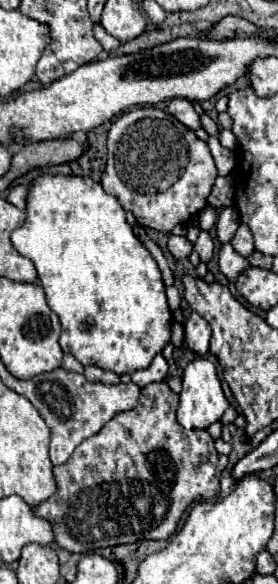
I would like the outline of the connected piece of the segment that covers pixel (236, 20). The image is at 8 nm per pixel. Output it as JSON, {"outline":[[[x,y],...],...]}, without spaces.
{"outline":[[[226,17],[222,19],[222,23],[214,25],[210,33],[202,33],[202,37],[214,37],[214,39],[230,39],[234,37],[234,29],[242,29],[246,33],[260,33],[262,29],[254,27],[252,23],[240,19],[240,17]]]}

